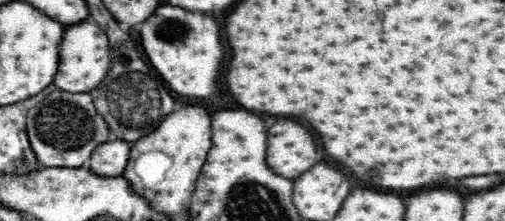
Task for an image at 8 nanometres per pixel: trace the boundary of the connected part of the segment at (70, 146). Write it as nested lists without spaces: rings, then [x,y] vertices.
[[[60,89],[28,109],[26,128],[42,167],[80,168],[88,164],[96,146],[113,139],[107,122],[94,108],[90,94],[74,94]]]

